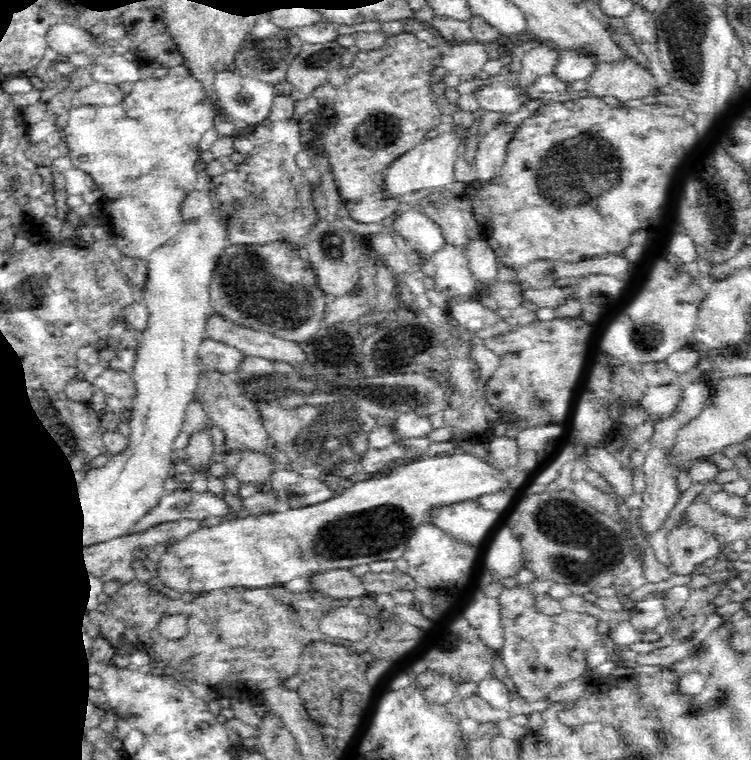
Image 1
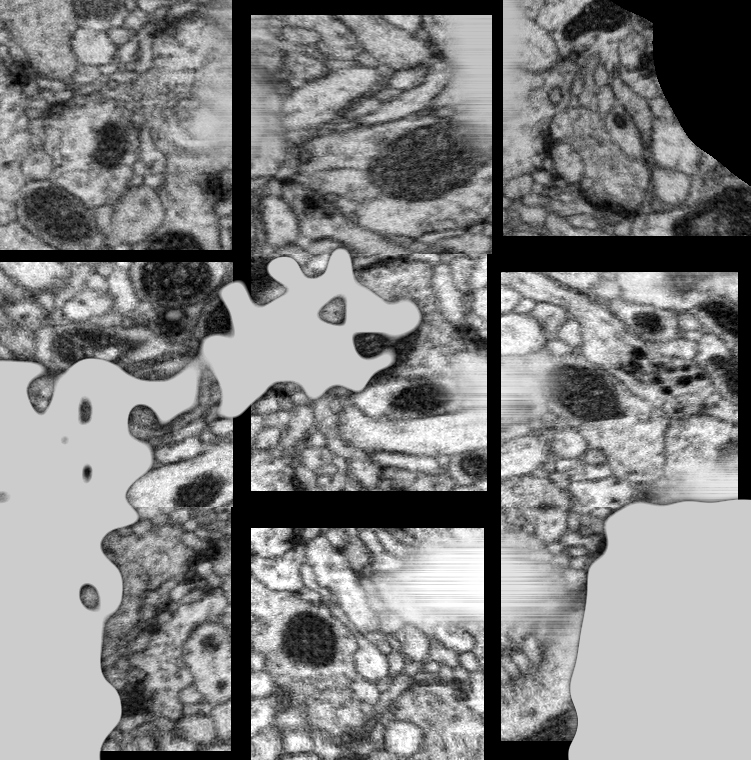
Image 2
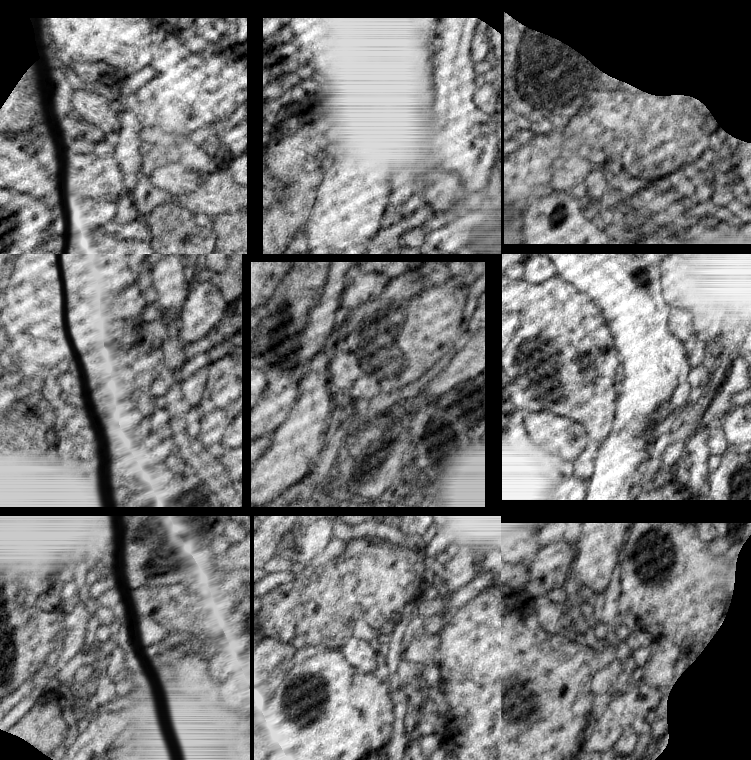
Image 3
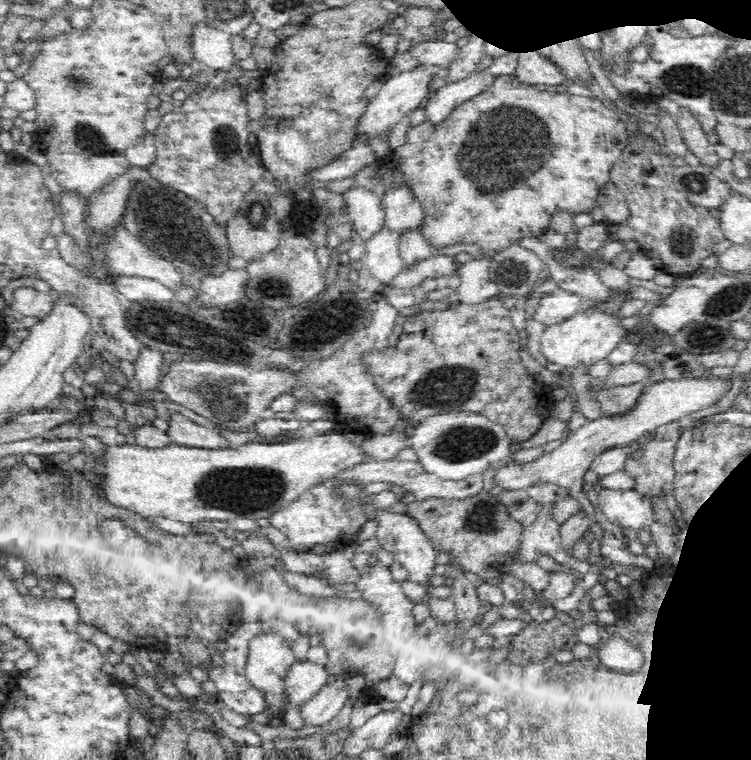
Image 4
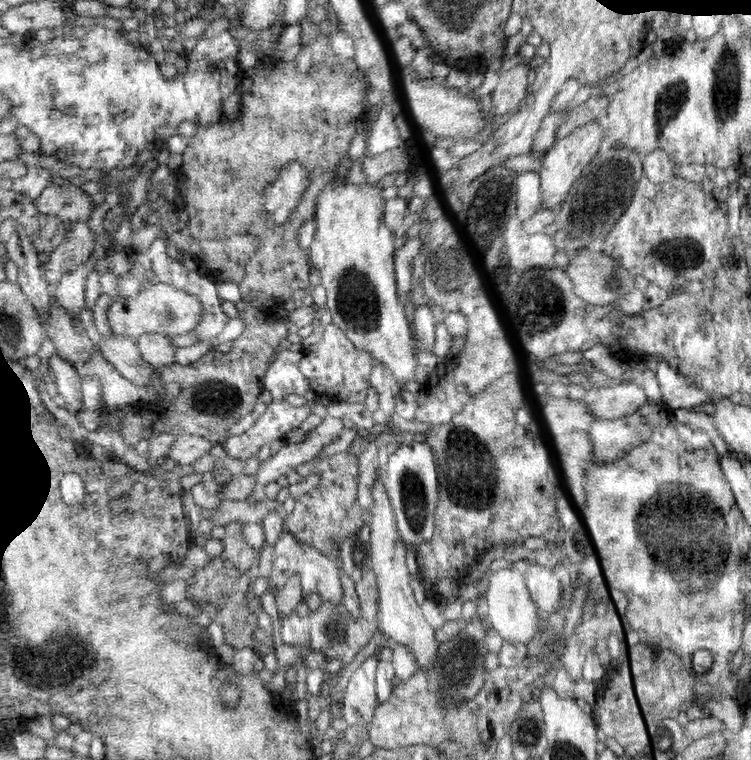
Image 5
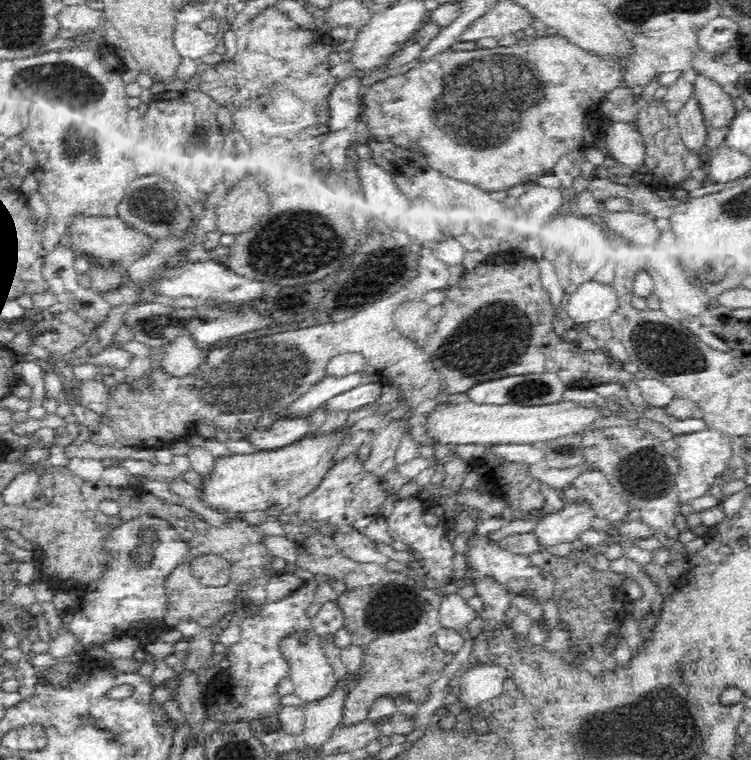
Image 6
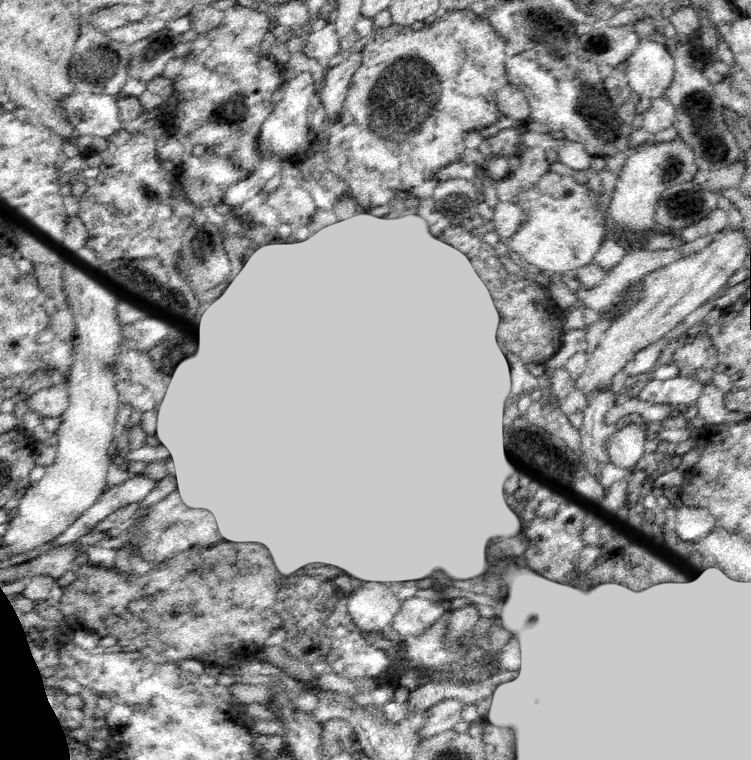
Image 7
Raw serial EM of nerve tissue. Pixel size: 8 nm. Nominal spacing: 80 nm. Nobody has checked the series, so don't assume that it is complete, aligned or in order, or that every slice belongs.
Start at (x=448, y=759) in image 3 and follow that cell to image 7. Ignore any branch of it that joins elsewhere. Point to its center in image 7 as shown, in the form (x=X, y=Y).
(x=514, y=106)

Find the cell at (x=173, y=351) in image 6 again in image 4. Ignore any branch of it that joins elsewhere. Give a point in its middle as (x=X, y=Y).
(x=149, y=367)

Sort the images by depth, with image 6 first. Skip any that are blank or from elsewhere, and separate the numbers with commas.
6, 2, 5, 4, 7, 1, 3

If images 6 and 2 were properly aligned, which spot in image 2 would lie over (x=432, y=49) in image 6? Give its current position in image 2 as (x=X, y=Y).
(x=387, y=115)

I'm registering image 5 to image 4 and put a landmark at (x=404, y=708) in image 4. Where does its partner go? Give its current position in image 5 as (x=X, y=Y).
(x=140, y=455)

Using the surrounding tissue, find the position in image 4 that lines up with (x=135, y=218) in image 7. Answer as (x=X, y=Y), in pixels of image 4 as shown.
(x=203, y=156)

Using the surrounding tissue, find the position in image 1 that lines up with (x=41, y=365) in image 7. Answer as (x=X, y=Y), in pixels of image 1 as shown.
(x=115, y=351)

